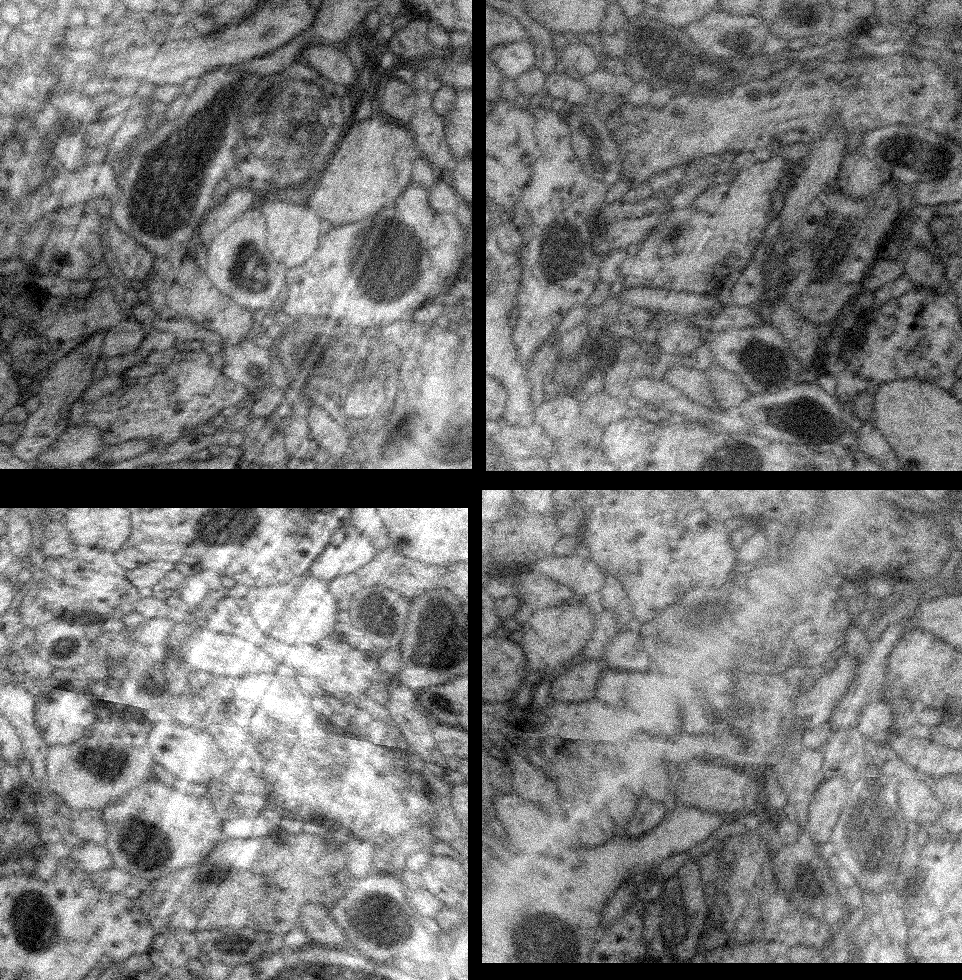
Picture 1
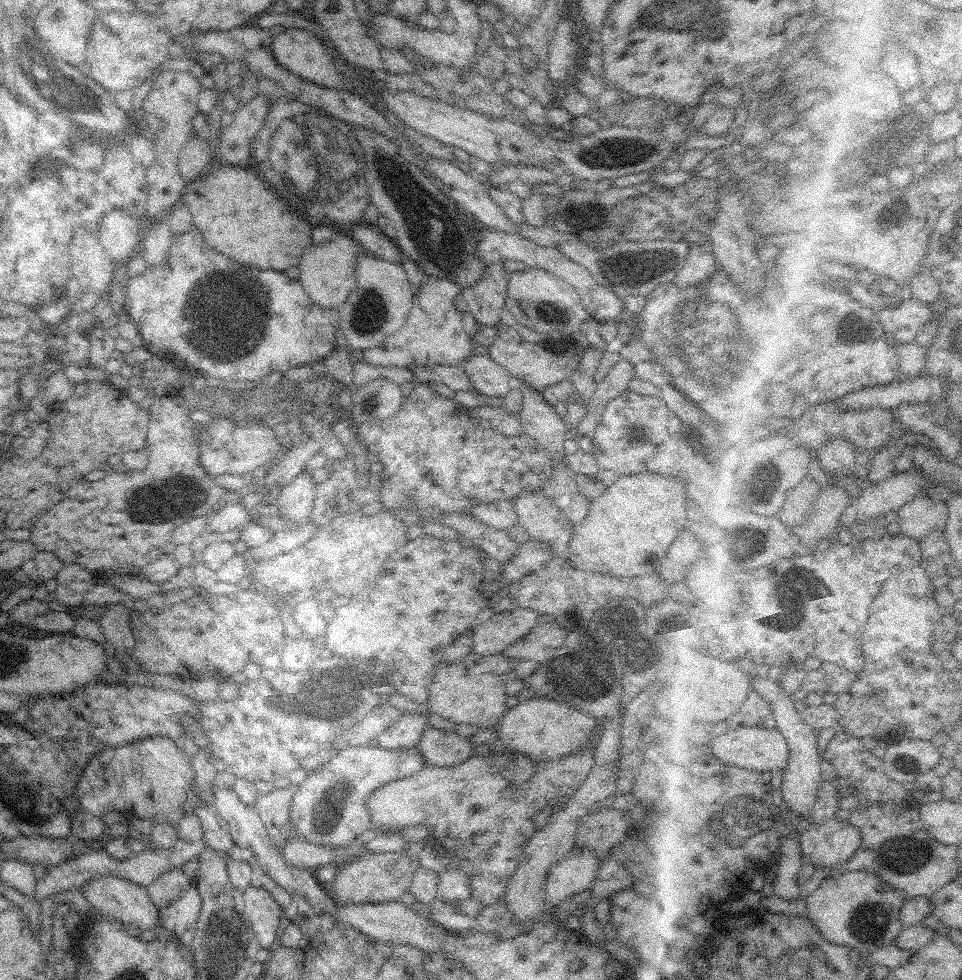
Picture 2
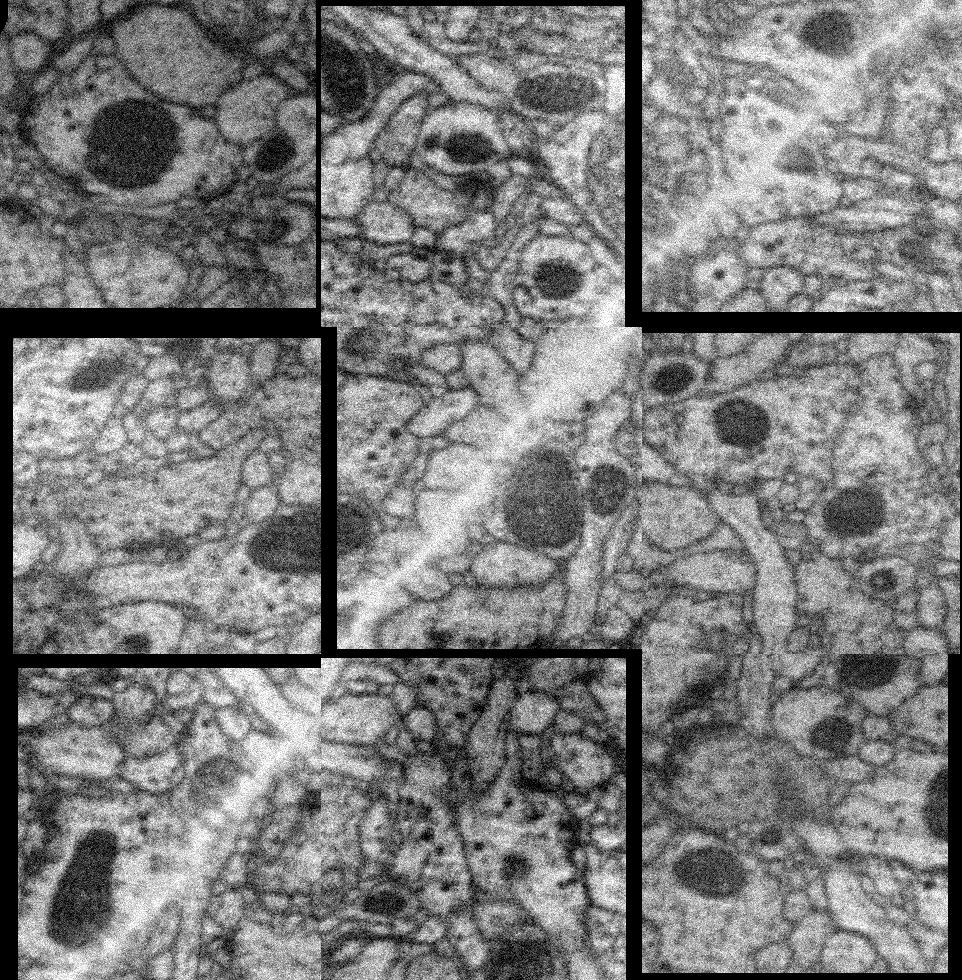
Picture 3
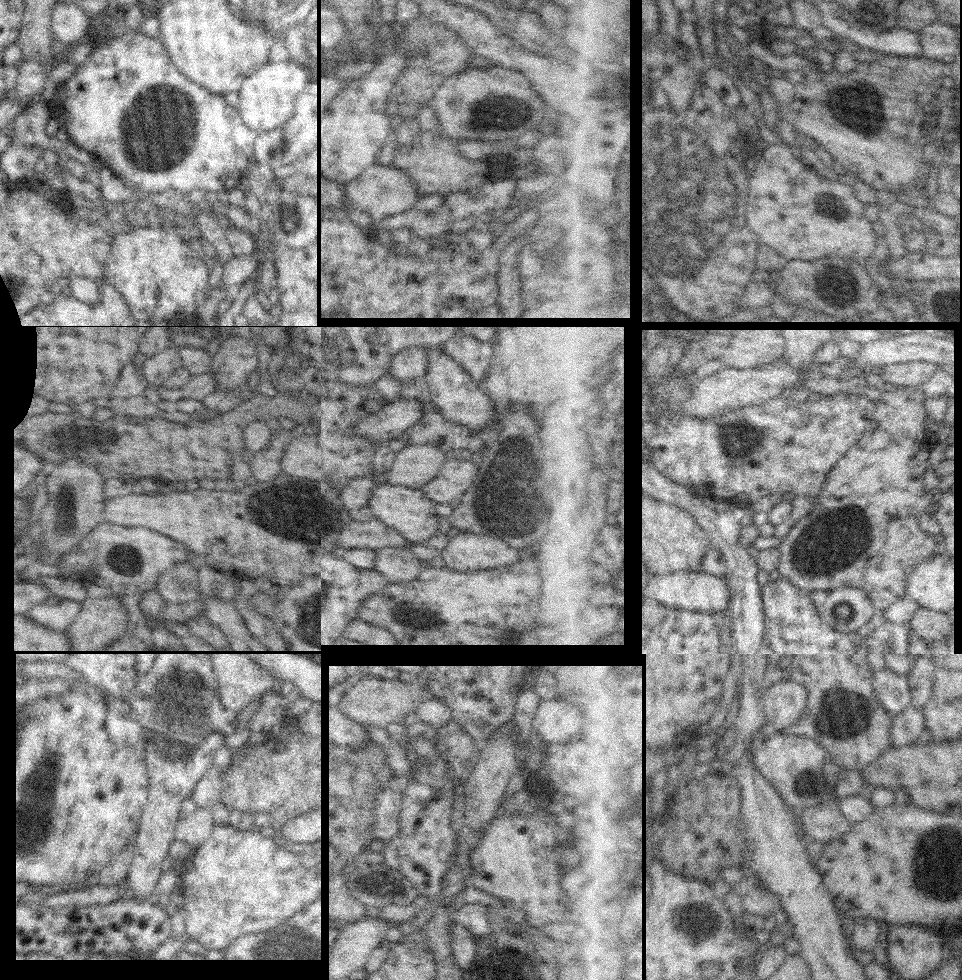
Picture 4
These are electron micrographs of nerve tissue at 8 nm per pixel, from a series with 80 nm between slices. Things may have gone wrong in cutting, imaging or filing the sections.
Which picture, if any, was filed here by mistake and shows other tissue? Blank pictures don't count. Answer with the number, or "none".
none

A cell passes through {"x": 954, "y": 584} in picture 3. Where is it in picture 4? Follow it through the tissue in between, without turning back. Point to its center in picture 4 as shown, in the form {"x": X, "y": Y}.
{"x": 919, "y": 684}

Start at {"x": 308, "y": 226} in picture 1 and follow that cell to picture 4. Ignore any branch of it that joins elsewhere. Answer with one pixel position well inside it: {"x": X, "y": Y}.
{"x": 269, "y": 98}

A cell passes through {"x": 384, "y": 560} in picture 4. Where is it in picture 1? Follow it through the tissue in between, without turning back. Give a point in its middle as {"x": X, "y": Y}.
{"x": 579, "y": 684}

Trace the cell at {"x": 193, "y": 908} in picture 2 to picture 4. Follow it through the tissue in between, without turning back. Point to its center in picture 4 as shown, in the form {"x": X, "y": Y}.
{"x": 113, "y": 673}

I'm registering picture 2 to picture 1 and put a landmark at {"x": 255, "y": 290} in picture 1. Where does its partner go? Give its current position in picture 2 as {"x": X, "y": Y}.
{"x": 367, "y": 329}

